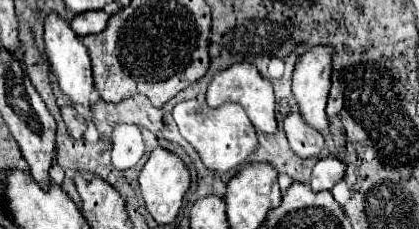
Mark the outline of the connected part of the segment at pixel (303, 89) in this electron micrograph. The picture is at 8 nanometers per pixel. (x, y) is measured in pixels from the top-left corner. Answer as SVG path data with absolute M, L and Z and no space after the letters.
M317 46L305 52L293 72L293 96L299 106L299 114L307 126L327 136L325 104L331 78L331 48Z

